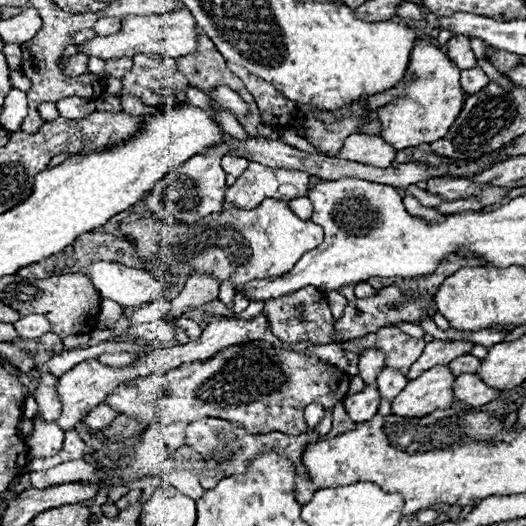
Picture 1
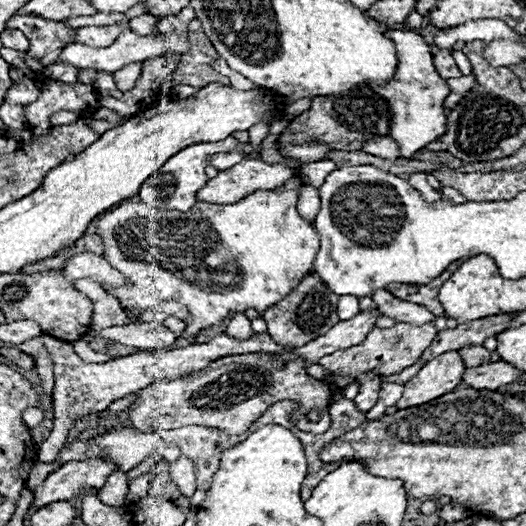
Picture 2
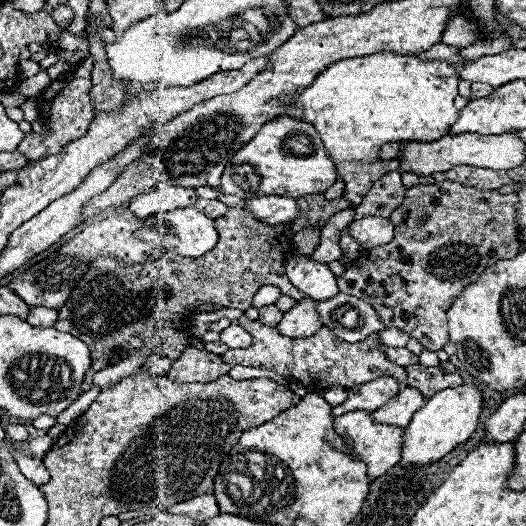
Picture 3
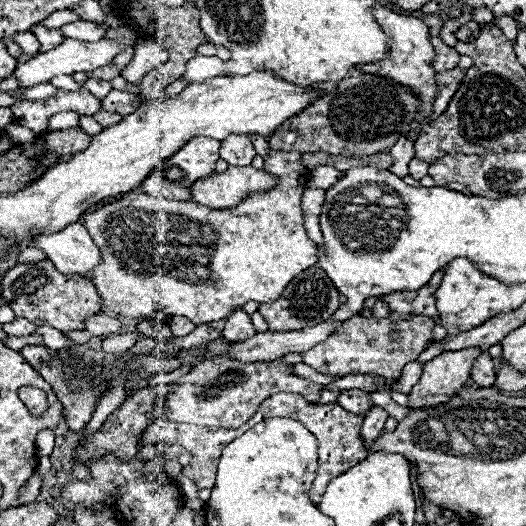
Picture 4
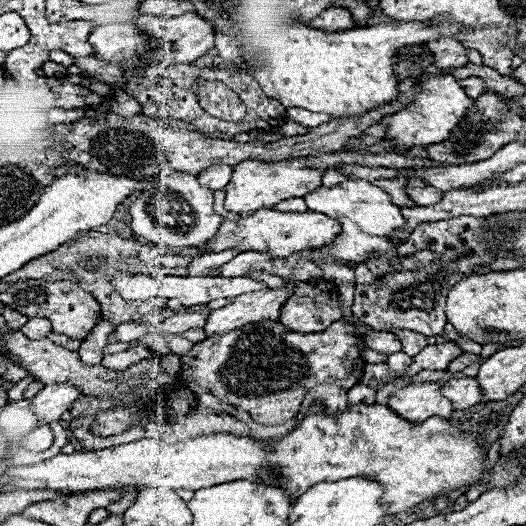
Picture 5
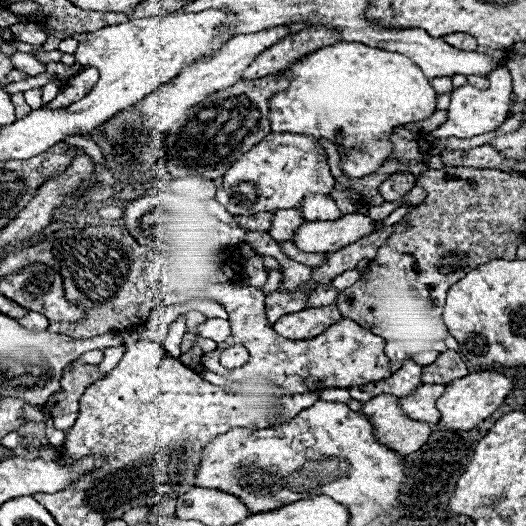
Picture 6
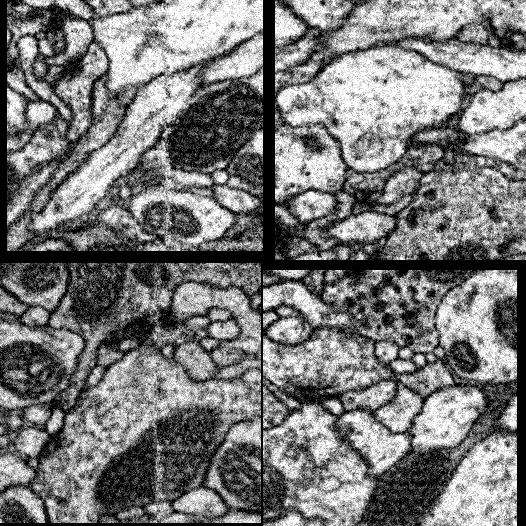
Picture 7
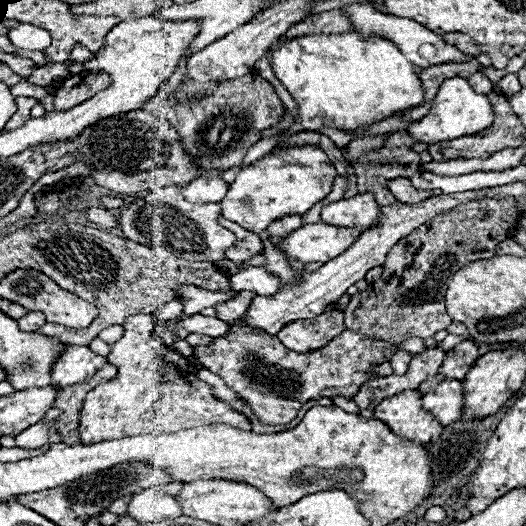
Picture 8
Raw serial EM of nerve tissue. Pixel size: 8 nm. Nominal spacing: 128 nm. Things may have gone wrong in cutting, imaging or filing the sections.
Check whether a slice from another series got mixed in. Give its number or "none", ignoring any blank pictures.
none

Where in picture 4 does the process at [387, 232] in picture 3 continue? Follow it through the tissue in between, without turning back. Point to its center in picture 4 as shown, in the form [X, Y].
[160, 258]

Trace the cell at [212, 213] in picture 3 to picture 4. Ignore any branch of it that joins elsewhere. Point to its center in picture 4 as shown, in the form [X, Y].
[313, 198]

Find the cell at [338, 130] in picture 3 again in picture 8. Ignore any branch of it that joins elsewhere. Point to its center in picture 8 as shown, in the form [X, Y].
[337, 81]

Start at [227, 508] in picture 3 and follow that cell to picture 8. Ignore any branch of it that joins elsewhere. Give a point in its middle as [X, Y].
[332, 449]

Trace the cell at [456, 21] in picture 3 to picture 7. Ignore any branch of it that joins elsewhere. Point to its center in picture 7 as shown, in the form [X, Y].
[474, 34]

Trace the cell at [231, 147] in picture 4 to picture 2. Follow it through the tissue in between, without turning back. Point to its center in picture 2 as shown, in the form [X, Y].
[222, 159]

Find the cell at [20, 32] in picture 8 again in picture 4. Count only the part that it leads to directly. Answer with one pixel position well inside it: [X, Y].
[28, 42]

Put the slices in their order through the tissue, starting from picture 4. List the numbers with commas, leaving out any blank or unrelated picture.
4, 2, 1, 5, 8, 6, 7, 3

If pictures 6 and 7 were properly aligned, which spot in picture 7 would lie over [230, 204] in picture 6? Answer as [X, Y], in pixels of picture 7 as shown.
[237, 191]

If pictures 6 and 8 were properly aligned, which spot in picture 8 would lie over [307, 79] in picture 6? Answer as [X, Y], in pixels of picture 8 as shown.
[301, 76]

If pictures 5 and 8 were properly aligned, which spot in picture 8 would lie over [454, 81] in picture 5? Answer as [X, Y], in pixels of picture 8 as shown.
[459, 79]

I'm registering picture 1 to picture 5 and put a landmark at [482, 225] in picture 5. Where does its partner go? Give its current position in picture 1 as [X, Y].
[480, 220]

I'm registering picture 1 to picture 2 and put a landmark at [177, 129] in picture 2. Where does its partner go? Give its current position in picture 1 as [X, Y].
[188, 124]

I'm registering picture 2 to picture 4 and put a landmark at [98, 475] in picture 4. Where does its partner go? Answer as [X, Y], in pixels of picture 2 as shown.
[101, 476]

